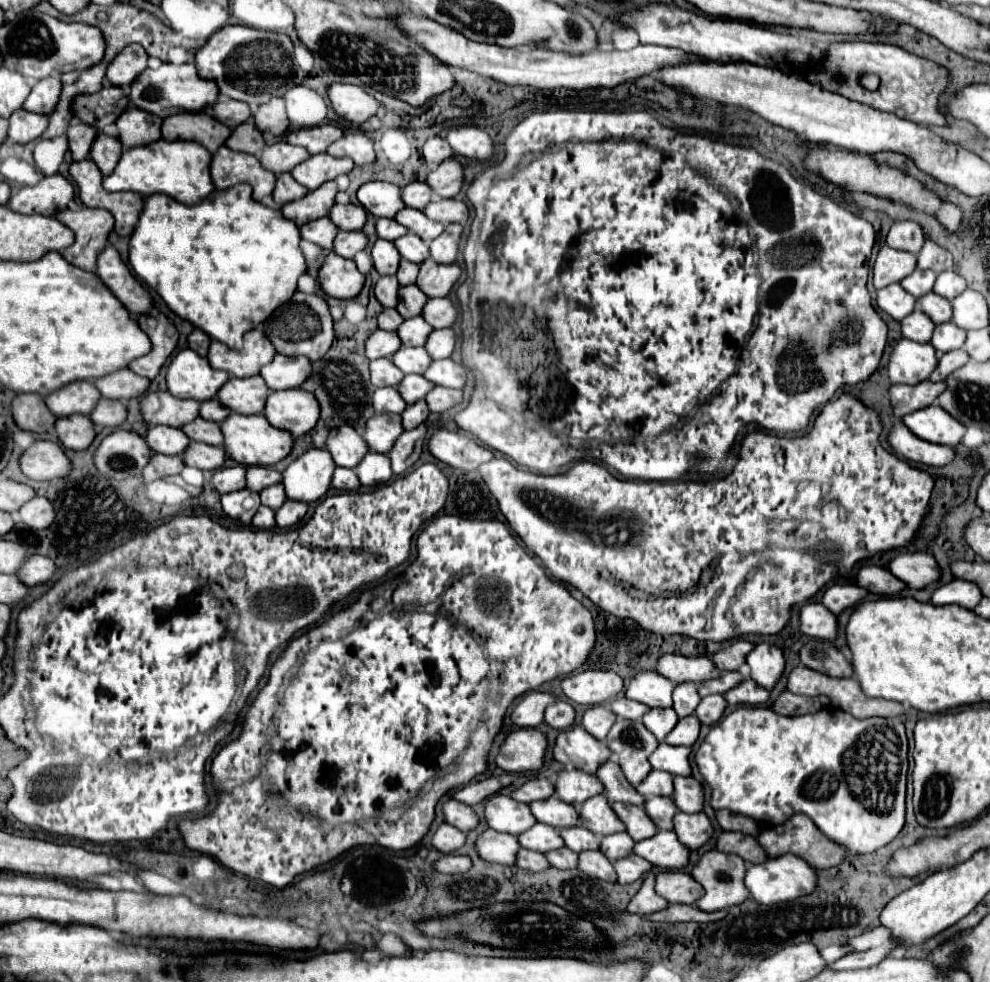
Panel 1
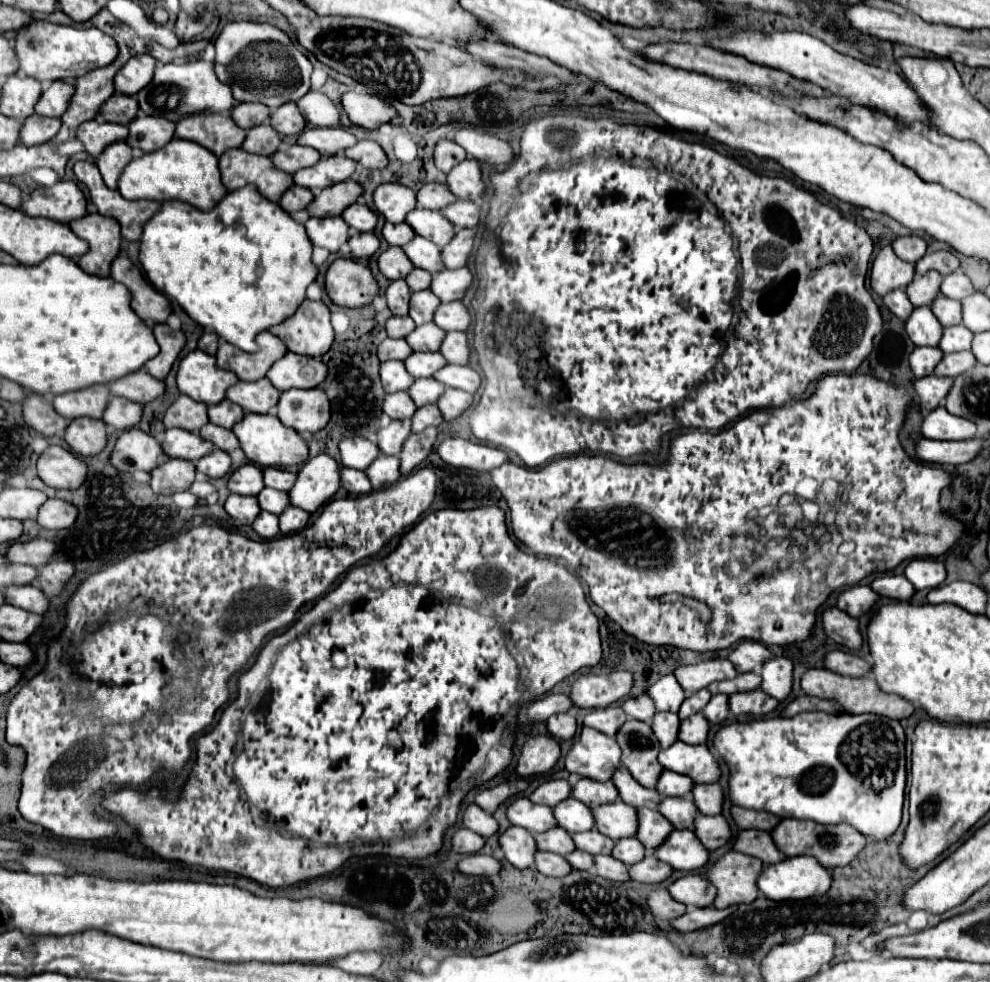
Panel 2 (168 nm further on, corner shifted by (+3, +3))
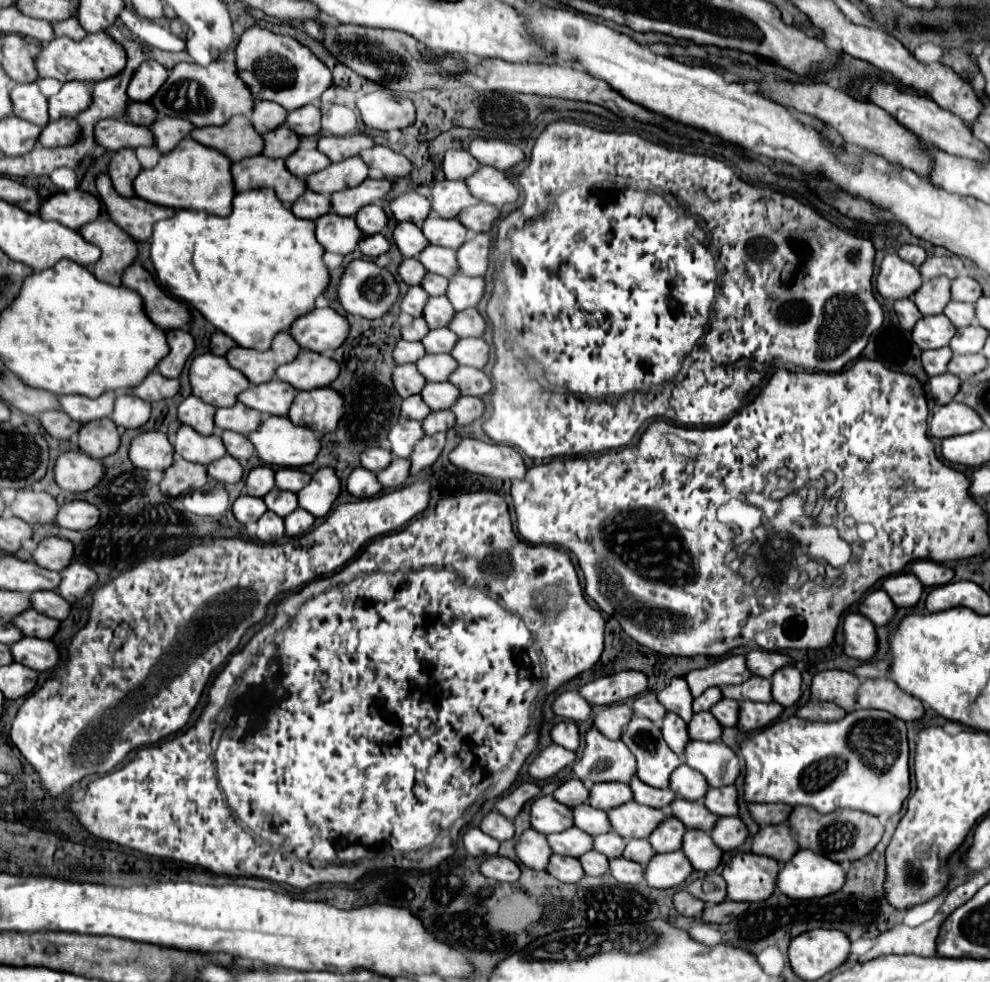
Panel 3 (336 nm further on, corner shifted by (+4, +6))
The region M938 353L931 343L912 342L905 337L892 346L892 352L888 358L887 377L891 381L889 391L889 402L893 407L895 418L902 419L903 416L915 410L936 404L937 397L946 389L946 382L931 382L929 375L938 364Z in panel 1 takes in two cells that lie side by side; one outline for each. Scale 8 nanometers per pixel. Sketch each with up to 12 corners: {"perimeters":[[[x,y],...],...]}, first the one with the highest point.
{"perimeters":[[[931,343],[892,346],[891,384],[920,384],[938,364]],[[946,382],[891,385],[895,418],[936,404]]]}

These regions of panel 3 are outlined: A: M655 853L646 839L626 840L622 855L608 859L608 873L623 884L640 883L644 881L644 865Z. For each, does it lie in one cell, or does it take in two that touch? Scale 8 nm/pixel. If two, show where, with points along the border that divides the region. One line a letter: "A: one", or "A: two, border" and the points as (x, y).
A: two, border (621, 855), (632, 860), (643, 866)

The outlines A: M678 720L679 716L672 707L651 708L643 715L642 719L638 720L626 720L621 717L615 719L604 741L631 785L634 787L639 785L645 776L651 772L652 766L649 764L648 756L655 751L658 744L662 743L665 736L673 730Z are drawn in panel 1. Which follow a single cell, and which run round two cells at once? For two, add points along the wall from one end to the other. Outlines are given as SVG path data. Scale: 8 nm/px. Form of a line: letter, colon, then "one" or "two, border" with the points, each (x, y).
A: two, border (642, 719), (642, 723), (659, 743)

